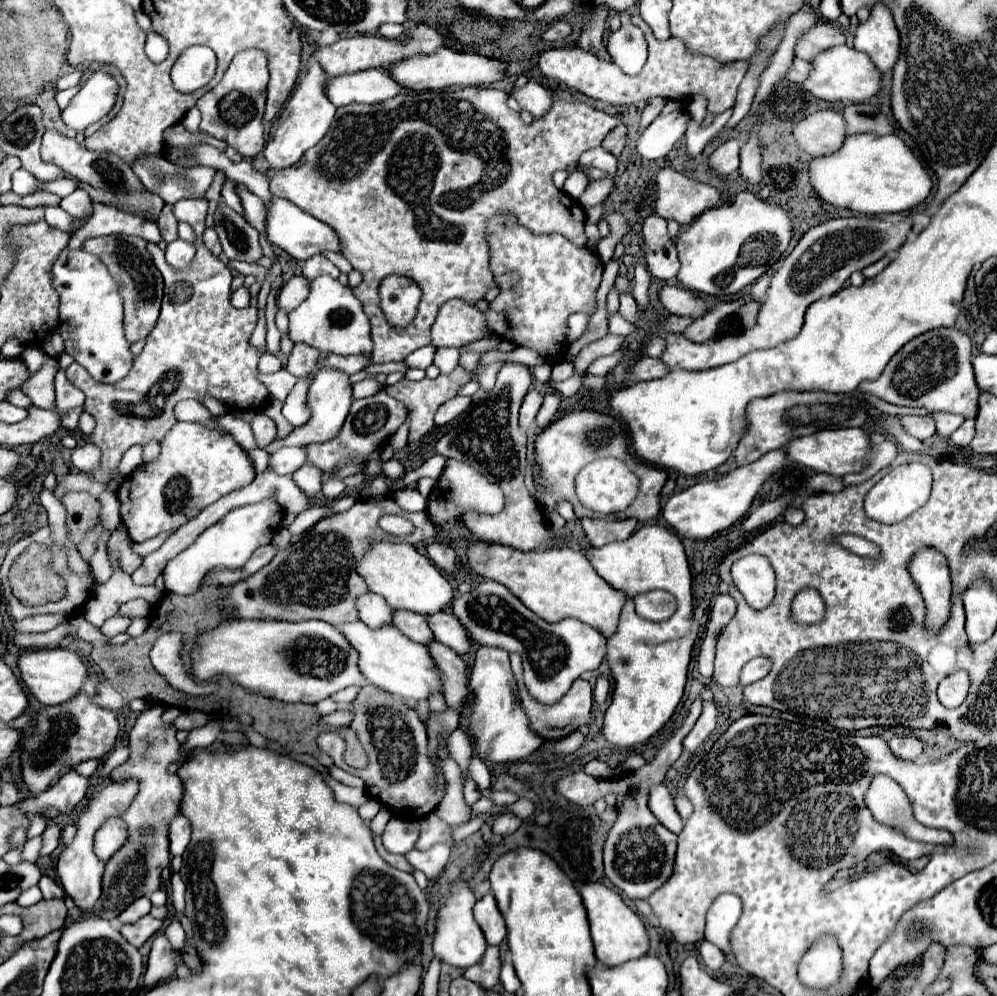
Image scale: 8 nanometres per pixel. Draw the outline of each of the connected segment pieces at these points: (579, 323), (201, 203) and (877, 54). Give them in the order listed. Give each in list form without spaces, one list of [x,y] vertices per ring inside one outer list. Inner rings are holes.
[[[577,312],[577,314],[571,314],[569,316],[569,340],[567,342],[573,342],[577,340],[585,330],[587,330],[587,322],[589,322],[589,314],[585,312]]]
[[[189,198],[189,200],[181,200],[173,205],[173,214],[177,220],[187,222],[193,230],[195,230],[195,244],[199,248],[205,248],[201,242],[201,234],[205,230],[205,216],[207,216],[207,200],[203,198]]]
[[[877,2],[867,22],[855,32],[855,48],[867,52],[881,72],[889,72],[899,58],[899,34],[891,10]]]

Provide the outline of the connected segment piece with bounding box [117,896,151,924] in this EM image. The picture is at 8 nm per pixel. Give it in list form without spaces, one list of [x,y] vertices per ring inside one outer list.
[[[145,896],[145,898],[137,898],[135,902],[131,902],[117,918],[121,924],[131,924],[143,918],[145,914],[149,914],[149,910],[151,910],[151,900]]]

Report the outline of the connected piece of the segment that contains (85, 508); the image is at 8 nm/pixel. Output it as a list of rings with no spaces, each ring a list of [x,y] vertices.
[[[69,492],[63,498],[67,508],[67,528],[73,544],[79,544],[89,530],[99,522],[99,500],[87,492]]]

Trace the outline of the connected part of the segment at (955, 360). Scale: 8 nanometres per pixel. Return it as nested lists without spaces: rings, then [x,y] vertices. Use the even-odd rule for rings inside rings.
[[[937,328],[907,342],[885,366],[875,382],[863,382],[861,392],[879,396],[897,406],[919,406],[933,412],[961,414],[963,418],[977,416],[979,390],[971,366],[971,340],[957,328]]]

